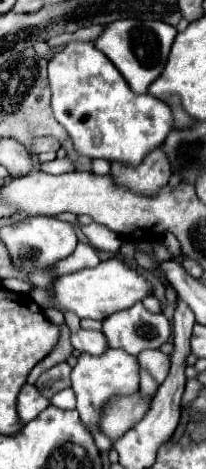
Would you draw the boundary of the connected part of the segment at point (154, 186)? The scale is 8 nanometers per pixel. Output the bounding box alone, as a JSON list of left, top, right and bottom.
[112,147,172,195]

